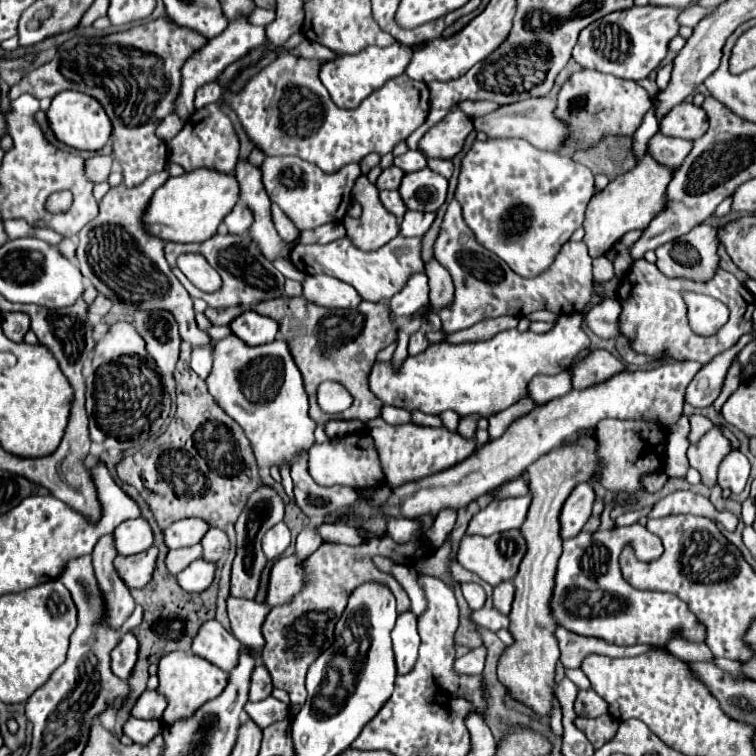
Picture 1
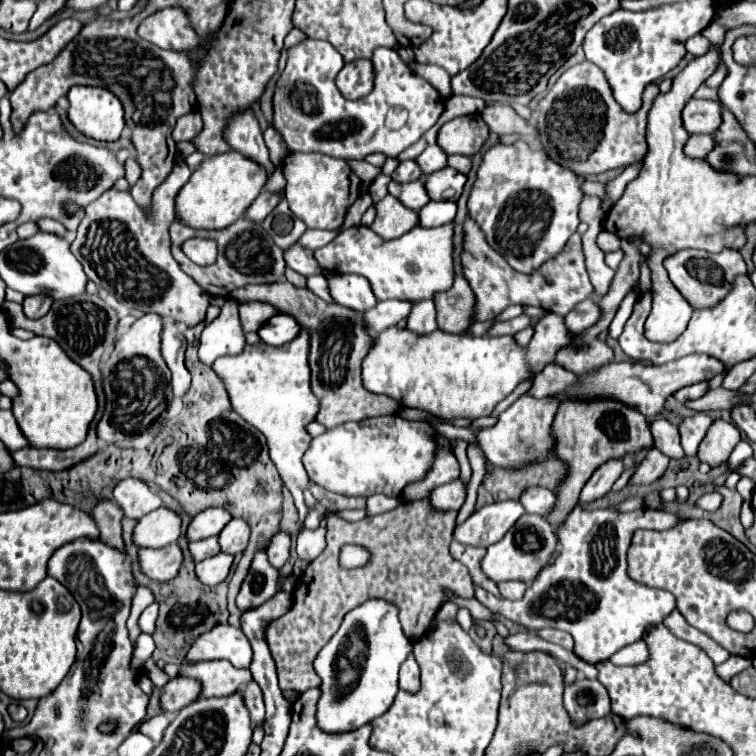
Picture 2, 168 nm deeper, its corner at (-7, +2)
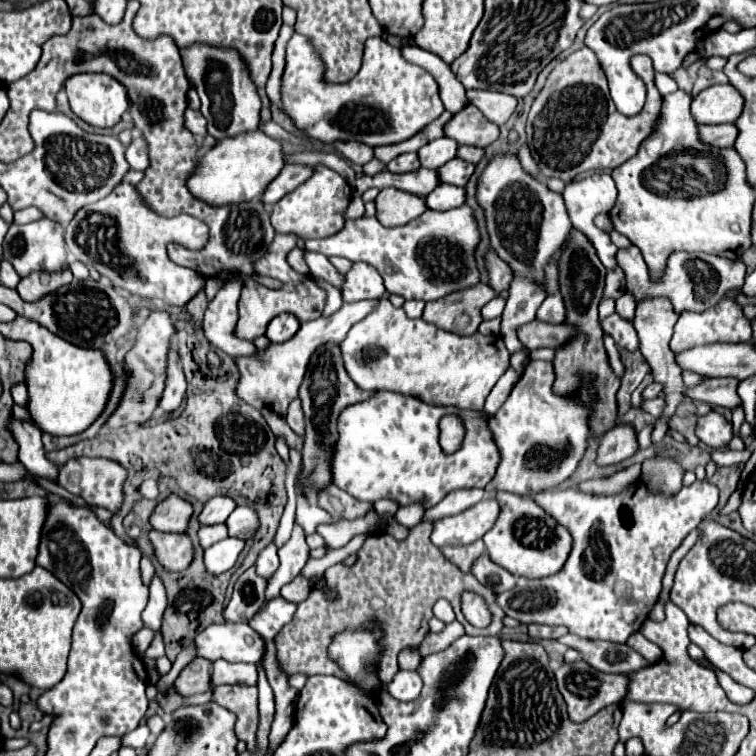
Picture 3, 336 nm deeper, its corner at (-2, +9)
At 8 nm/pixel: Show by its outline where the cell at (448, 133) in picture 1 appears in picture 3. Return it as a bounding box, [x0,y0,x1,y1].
[445,106,499,148]

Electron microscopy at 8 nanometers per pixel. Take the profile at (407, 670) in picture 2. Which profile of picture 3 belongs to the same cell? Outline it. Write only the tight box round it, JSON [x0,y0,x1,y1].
[387,670,421,702]

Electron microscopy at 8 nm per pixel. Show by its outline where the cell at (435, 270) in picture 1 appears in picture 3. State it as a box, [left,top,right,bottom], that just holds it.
[423,284,495,336]

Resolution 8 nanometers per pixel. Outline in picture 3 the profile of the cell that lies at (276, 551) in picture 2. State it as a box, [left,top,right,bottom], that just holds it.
[255,544,279,580]

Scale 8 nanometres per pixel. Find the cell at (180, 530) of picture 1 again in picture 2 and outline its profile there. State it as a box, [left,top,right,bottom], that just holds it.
[186,507,232,541]

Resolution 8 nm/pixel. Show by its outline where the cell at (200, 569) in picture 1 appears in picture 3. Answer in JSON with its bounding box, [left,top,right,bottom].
[205,538,245,574]

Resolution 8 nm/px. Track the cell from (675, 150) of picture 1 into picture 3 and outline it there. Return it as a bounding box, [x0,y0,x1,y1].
[699,124,737,146]

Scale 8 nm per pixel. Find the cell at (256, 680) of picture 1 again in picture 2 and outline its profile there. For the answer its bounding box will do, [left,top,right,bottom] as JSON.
[244,679,264,725]

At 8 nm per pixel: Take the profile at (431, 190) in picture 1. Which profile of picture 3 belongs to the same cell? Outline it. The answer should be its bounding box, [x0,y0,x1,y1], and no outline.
[439,158,475,186]

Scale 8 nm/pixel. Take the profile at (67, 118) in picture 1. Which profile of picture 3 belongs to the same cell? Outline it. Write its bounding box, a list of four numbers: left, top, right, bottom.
[65,72,129,128]

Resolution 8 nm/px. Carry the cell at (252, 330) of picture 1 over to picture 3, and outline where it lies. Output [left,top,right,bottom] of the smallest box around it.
[265,314,299,344]

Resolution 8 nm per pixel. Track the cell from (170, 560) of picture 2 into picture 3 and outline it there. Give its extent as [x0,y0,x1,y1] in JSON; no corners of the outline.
[149,530,193,572]

